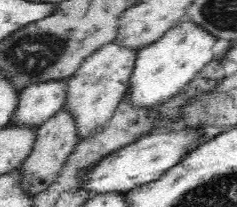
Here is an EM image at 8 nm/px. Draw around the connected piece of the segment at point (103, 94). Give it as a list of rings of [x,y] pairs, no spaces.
[[[115,42],[107,43],[85,58],[75,74],[65,79],[68,90],[62,110],[69,111],[75,121],[77,142],[95,133],[113,116],[114,110],[128,90],[127,82],[133,72],[137,53],[137,49],[129,49]]]

